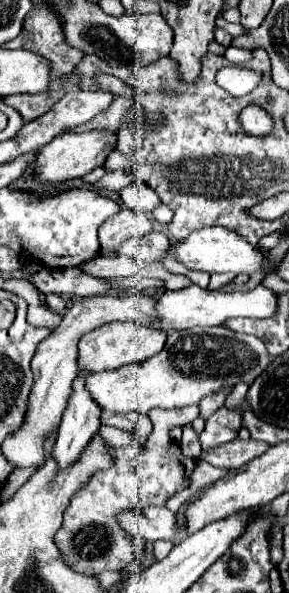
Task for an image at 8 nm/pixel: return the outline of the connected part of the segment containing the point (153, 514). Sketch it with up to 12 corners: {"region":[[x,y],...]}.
{"region":[[167,507],[129,509],[119,527],[153,543],[173,539],[177,523]]}

